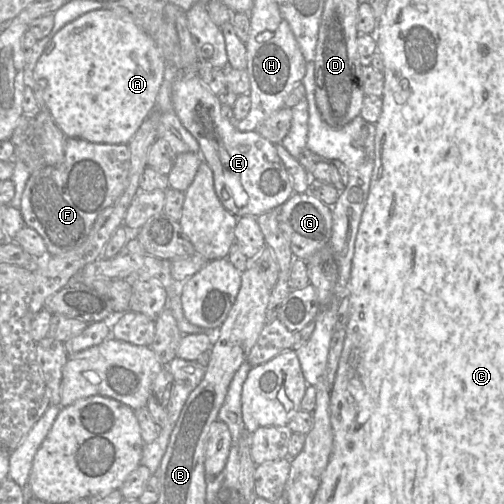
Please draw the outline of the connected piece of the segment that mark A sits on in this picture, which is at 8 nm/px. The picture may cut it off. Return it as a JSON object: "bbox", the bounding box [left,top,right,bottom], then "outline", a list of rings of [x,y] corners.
{"bbox":[33,9,166,144],"outline":[[[99,9],[66,24],[50,40],[34,70],[33,83],[43,89],[47,110],[67,138],[92,143],[127,144],[156,108],[166,62],[154,40],[129,17]]]}

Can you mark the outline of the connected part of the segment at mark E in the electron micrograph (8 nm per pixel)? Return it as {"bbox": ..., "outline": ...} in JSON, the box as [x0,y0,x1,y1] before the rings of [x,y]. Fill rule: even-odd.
{"bbox":[172,74,293,217],"outline":[[[181,74],[172,85],[172,104],[182,125],[195,137],[200,146],[200,155],[213,172],[214,188],[223,207],[237,217],[258,217],[263,213],[278,210],[293,194],[291,179],[278,155],[276,145],[256,131],[241,132],[221,114],[218,96],[213,94],[197,75]]]}

